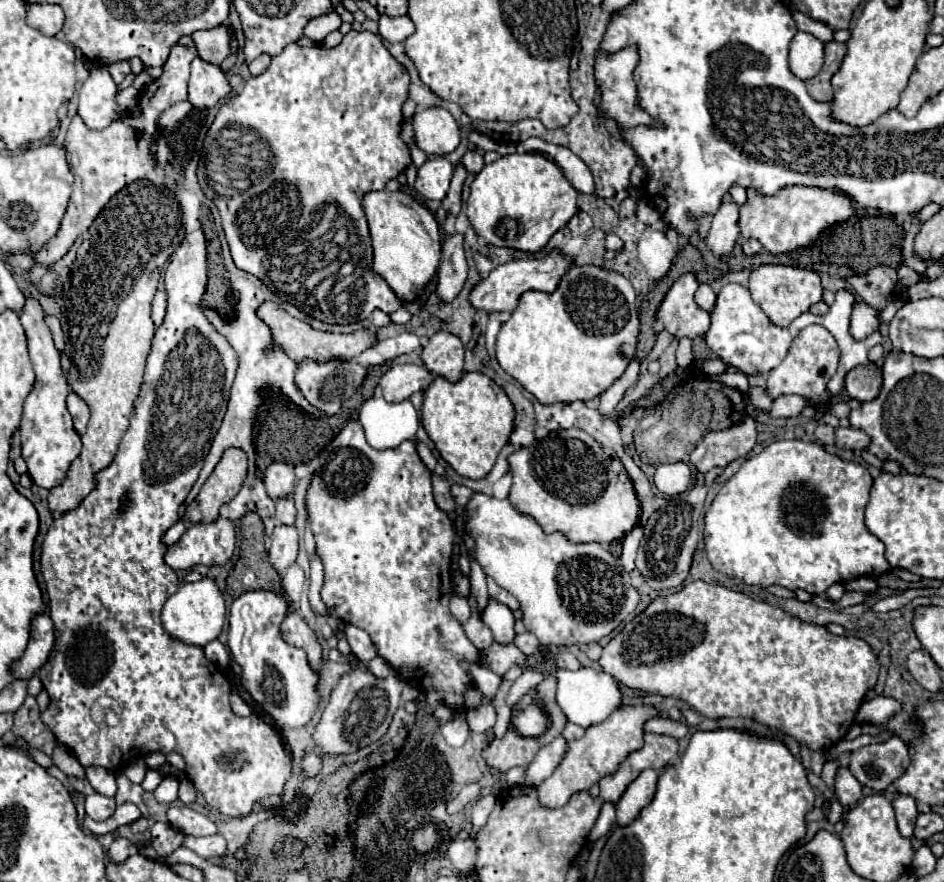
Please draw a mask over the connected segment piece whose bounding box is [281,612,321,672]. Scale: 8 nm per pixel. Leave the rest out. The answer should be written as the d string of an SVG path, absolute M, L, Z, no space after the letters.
M289 612L281 624L281 636L287 644L293 644L297 648L305 648L307 658L311 662L311 666L321 672L321 646L313 634L313 630L305 624L305 620L295 614Z

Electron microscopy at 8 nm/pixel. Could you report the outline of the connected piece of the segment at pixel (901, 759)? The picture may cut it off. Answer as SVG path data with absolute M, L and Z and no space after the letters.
M897 738L875 746L863 746L853 752L849 770L853 776L873 790L885 790L909 766L907 744Z

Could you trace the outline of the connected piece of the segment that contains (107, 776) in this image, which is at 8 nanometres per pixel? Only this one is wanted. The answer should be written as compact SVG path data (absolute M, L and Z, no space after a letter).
M87 766L85 768L85 776L91 782L91 786L105 796L115 796L117 792L117 784L115 784L115 776L111 770L101 768L101 766Z

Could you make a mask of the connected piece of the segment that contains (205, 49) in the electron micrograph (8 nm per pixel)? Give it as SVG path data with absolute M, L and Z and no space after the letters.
M219 24L215 28L195 32L193 40L199 56L211 64L221 64L231 54L231 30L231 24Z

